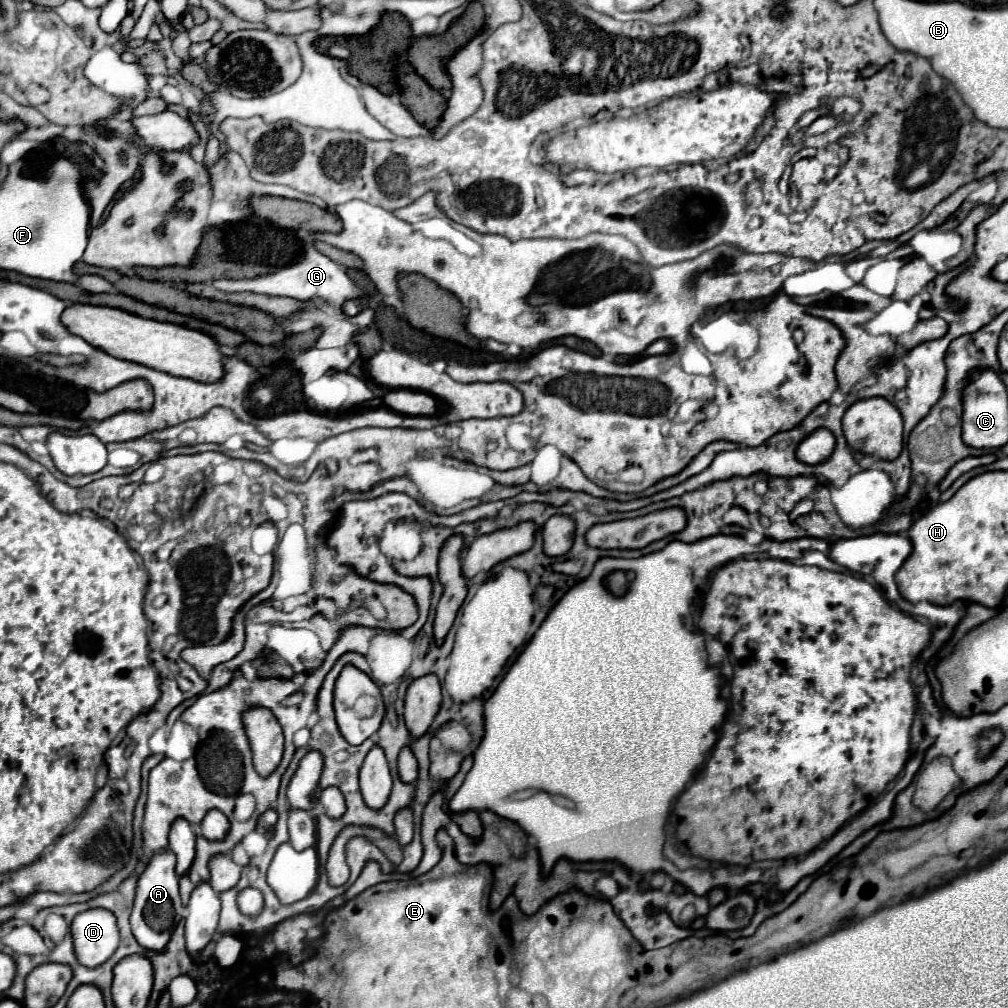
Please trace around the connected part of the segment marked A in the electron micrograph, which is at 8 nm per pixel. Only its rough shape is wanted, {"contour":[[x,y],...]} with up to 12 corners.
{"contour":[[175,855],[151,859],[137,883],[131,931],[163,953],[181,899]]}

